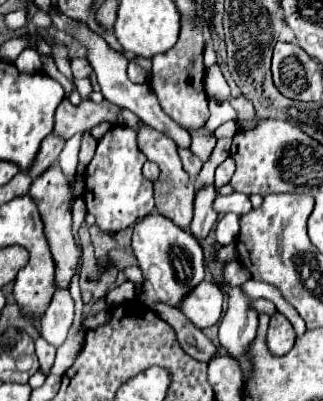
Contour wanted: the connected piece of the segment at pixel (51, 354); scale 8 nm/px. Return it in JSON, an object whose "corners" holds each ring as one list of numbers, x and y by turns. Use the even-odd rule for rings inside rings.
{"corners":[[39,337,35,341,35,347,37,347,37,357,39,357,39,369,43,371,49,371,53,367,53,361,55,361,55,347,49,345,43,337]]}

